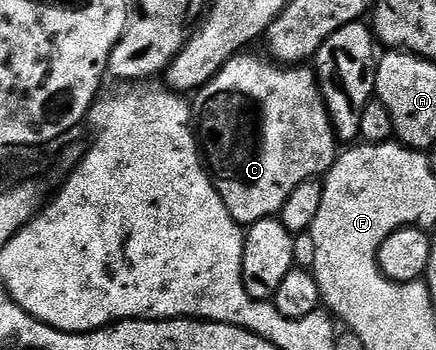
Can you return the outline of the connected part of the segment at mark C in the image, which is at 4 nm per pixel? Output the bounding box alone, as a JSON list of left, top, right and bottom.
[198,52,338,224]

